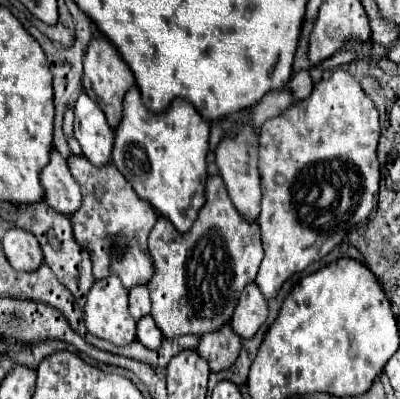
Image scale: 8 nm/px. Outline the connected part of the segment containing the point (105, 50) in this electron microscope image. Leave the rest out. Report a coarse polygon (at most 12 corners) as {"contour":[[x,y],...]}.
{"contour":[[106,38],[84,56],[84,92],[112,130],[134,74]]}

